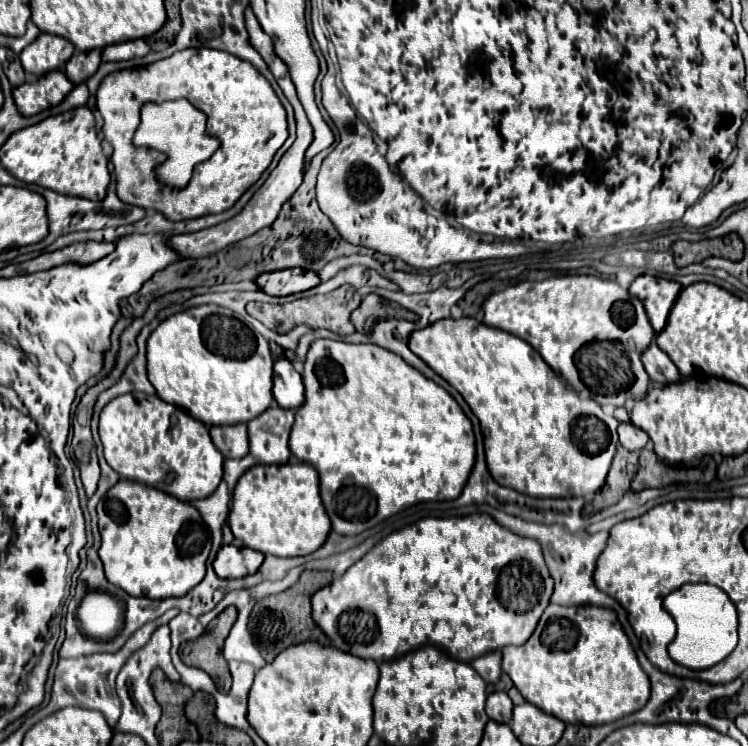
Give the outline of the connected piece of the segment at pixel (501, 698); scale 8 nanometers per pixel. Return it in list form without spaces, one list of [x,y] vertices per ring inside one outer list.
[[[492,692],[488,696],[486,714],[492,720],[496,720],[500,724],[508,724],[510,718],[512,718],[512,708],[514,708],[514,704],[512,704],[512,700],[510,700],[510,696],[506,692]]]

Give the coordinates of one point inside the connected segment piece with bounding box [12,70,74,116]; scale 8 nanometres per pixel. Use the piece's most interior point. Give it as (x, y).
(32, 97)

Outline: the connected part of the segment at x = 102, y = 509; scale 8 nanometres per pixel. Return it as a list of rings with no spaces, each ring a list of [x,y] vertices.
[[[122,478],[98,502],[96,512],[102,538],[98,556],[104,564],[106,580],[130,596],[154,600],[184,596],[204,578],[212,540],[208,526],[192,504]]]

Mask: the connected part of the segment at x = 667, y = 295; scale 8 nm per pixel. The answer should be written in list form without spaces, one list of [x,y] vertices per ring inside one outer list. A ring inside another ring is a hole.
[[[638,276],[634,278],[634,282],[630,284],[630,294],[634,294],[636,298],[640,298],[640,302],[646,308],[646,314],[652,322],[652,328],[656,332],[660,332],[666,324],[666,316],[680,292],[680,284],[674,280],[664,280],[664,278],[656,278],[656,276]]]

